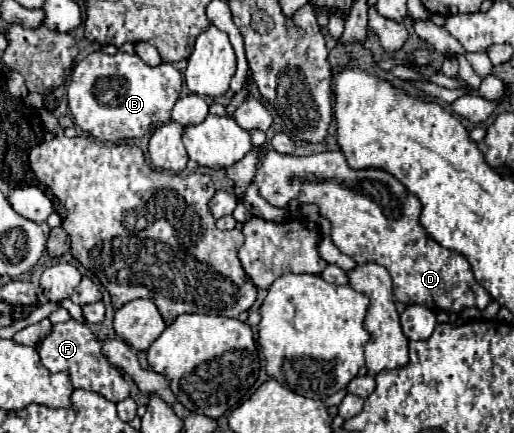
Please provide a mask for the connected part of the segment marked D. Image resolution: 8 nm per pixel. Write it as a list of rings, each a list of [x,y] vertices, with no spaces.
[[[252,148],[238,164],[232,164],[230,168],[224,168],[226,178],[236,182],[234,194],[242,198],[246,190],[256,184],[260,196],[270,202],[276,208],[286,208],[292,200],[298,200],[300,206],[316,204],[320,208],[320,216],[326,218],[332,226],[332,242],[338,246],[340,252],[356,260],[358,264],[364,262],[378,262],[382,264],[394,282],[394,298],[398,302],[410,304],[422,304],[430,310],[448,310],[458,312],[466,306],[478,306],[480,310],[486,308],[492,300],[488,292],[474,280],[474,274],[470,270],[470,264],[460,254],[442,248],[438,242],[434,242],[426,230],[420,226],[420,202],[416,196],[412,196],[392,174],[382,170],[352,170],[346,164],[346,158],[342,152],[322,152],[312,156],[288,156],[278,154],[272,148],[266,148],[262,154],[258,148]]]

